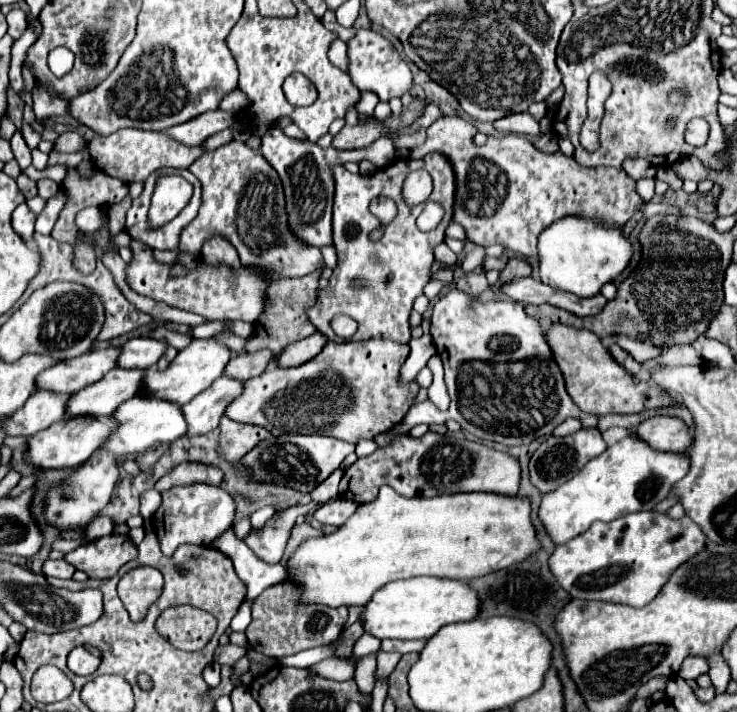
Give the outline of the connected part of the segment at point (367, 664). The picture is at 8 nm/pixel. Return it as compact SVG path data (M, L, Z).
M376 653L364 655L358 663L356 663L356 673L354 679L358 683L358 689L362 693L372 693L374 689L374 673L376 673Z

